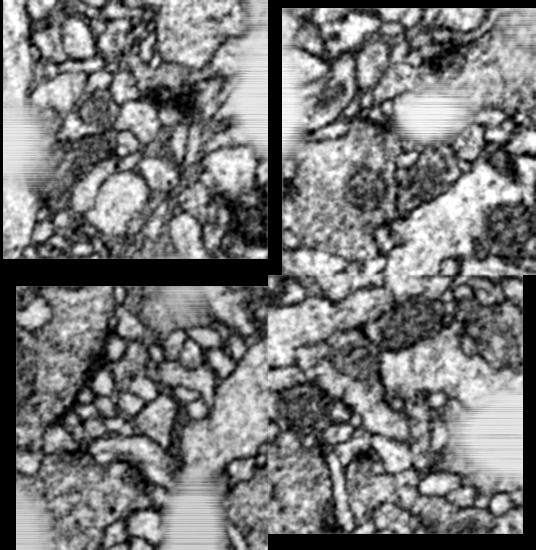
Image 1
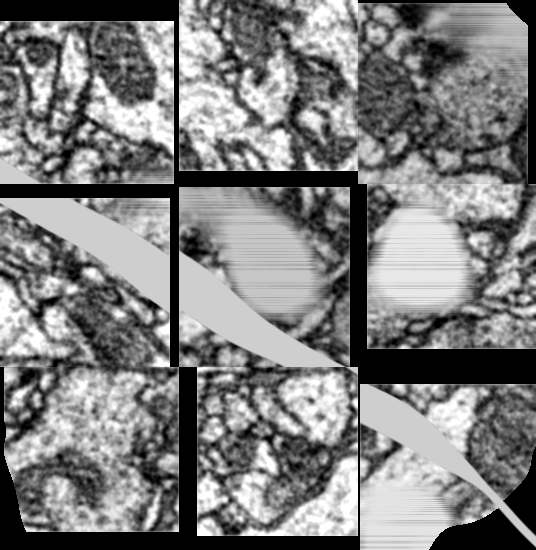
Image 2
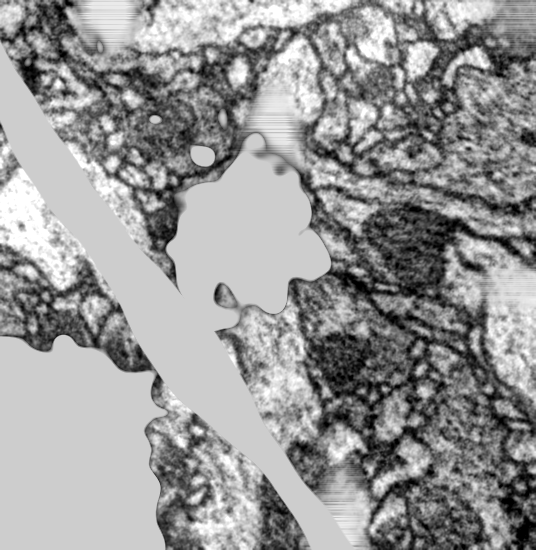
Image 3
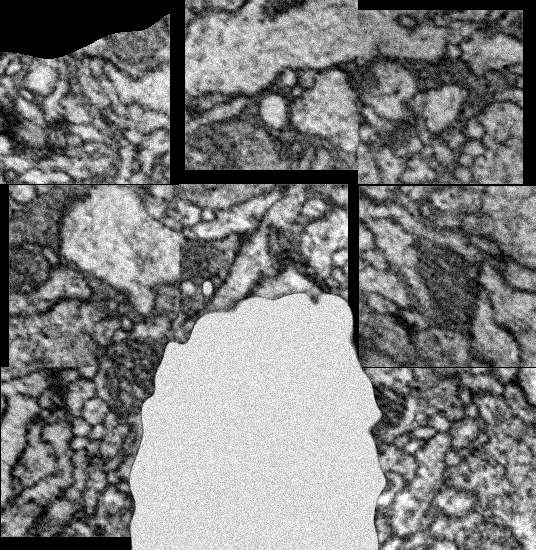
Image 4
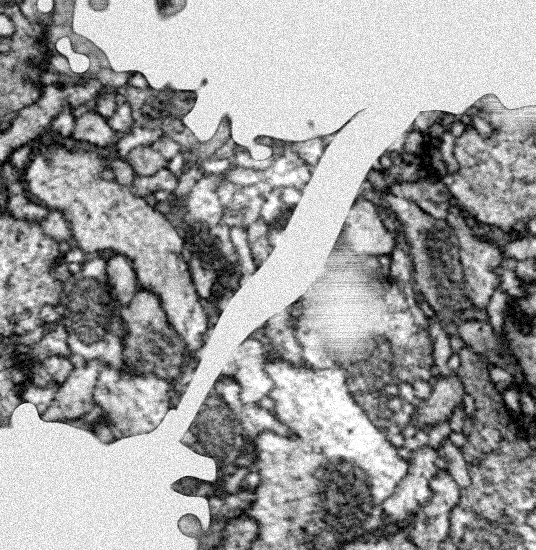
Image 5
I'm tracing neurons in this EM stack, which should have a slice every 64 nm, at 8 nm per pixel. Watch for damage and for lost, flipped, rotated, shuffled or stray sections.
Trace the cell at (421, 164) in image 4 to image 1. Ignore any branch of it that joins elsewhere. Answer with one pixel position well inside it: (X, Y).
(124, 87)

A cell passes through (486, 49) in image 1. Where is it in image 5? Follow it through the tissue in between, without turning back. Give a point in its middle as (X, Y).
(507, 476)

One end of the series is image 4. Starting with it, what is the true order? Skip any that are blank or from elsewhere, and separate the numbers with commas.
4, 3, 2, 5, 1

